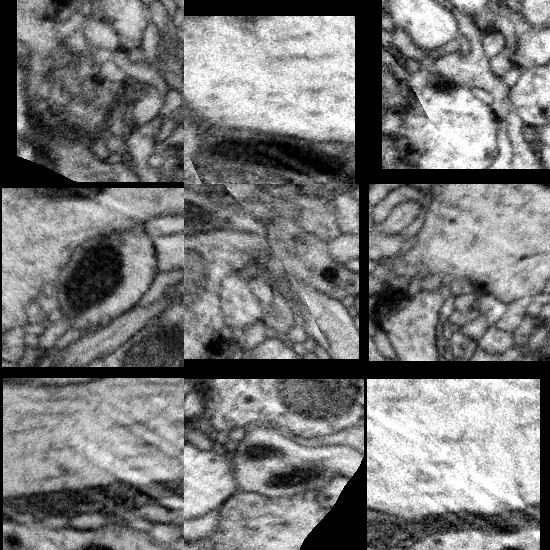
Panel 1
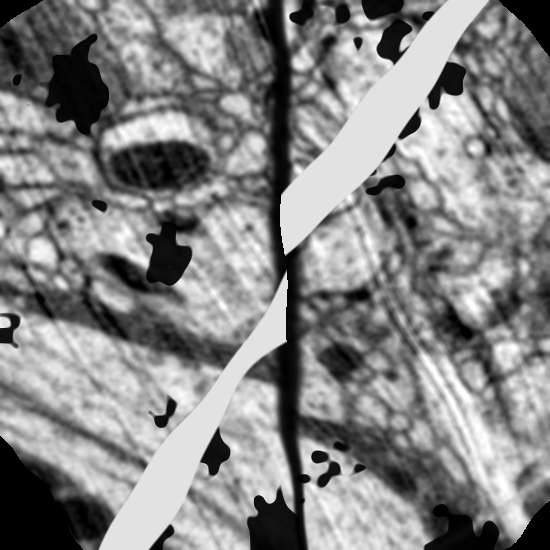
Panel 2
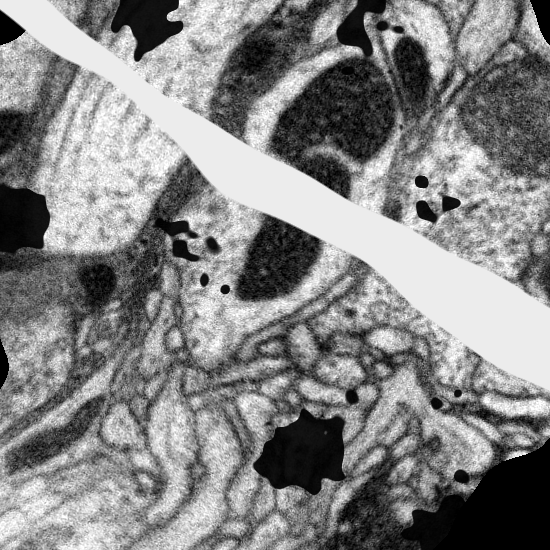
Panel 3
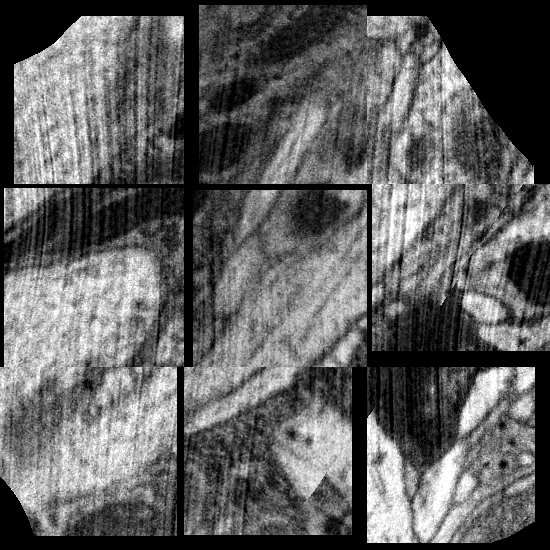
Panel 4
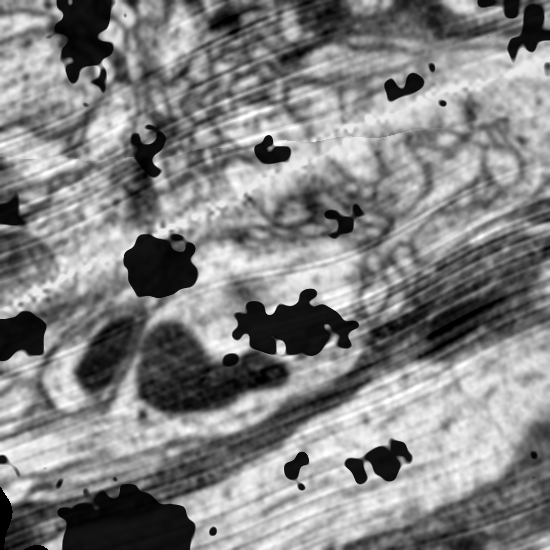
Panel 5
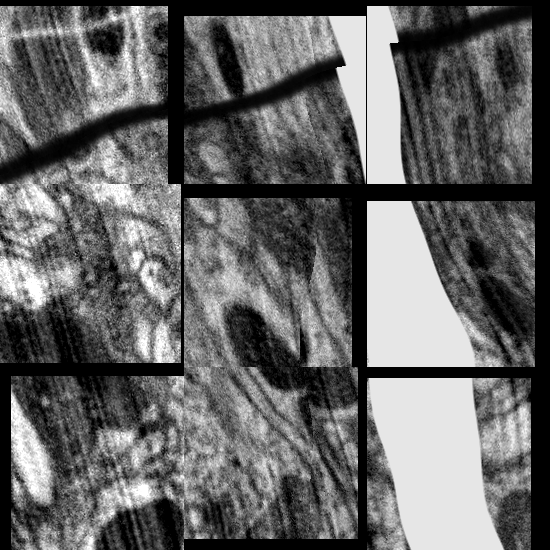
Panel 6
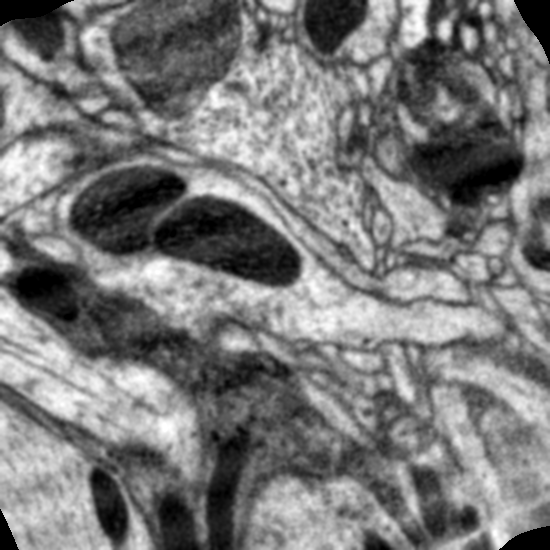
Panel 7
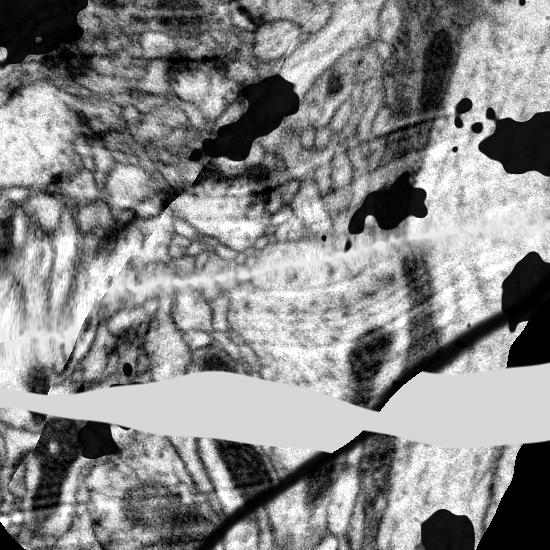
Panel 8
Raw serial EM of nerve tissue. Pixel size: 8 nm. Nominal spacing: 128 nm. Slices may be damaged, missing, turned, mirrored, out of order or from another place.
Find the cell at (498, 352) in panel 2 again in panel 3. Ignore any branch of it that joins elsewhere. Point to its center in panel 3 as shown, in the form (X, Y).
(120, 426)

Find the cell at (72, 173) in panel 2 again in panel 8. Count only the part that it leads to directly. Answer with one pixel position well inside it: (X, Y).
(242, 537)

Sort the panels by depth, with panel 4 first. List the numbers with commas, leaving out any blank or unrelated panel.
4, 6, 7, 3, 5, 1, 8, 2

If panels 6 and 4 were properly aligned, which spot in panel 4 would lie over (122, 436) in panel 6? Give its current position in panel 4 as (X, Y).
(463, 325)

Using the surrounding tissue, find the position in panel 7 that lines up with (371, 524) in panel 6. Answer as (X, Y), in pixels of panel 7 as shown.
(42, 99)

